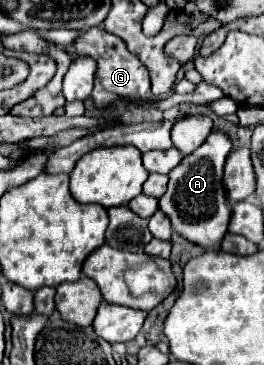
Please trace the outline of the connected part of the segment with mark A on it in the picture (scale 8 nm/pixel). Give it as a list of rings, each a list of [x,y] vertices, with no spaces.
[[[211,132],[211,136],[183,162],[169,172],[167,192],[159,198],[159,210],[171,220],[173,230],[185,240],[203,246],[205,250],[221,250],[221,240],[227,234],[231,218],[231,204],[223,188],[223,166],[231,152],[231,140],[223,132]]]

